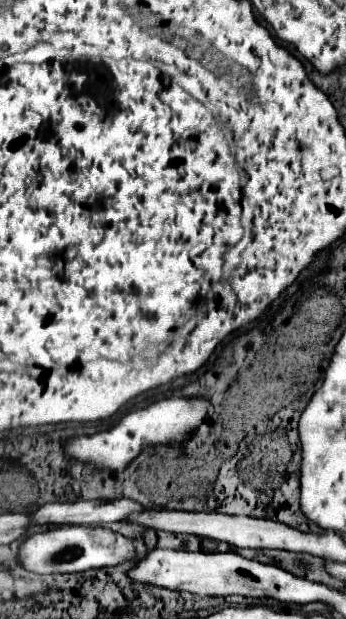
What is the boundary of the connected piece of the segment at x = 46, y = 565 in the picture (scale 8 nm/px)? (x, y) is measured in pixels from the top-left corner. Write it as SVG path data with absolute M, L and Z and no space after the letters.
M57 526L47 532L29 534L19 548L19 562L37 574L55 572L85 572L93 568L117 566L129 560L137 560L137 548L133 538L121 536L109 528L99 526Z

